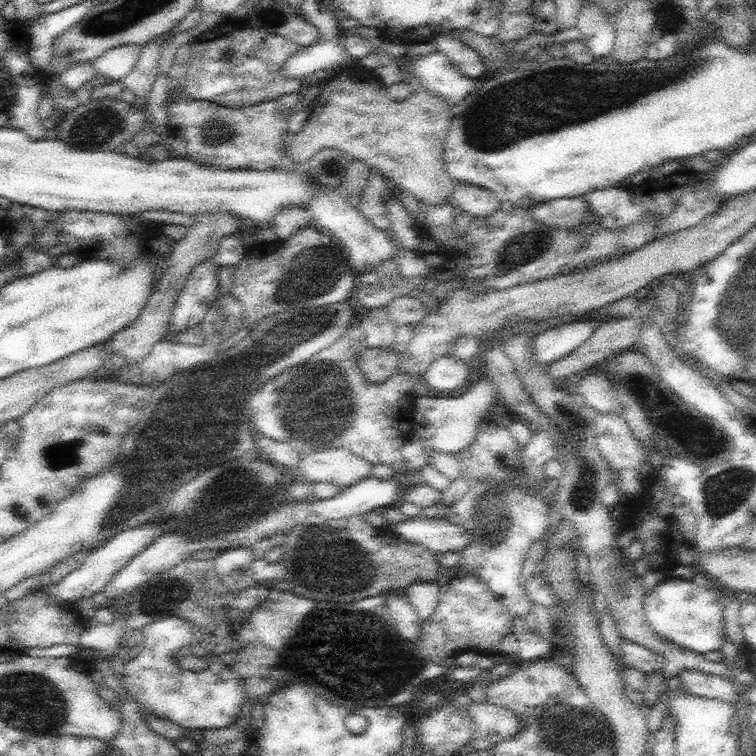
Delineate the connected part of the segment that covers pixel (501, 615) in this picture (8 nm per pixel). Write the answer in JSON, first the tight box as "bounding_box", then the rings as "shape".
{"bounding_box":[415,573,514,664],"shape":[[[466,573],[461,576],[454,577],[450,582],[439,586],[439,604],[436,611],[427,619],[427,622],[422,625],[423,630],[420,641],[415,644],[416,652],[427,660],[432,660],[437,664],[445,662],[450,657],[458,656],[464,652],[478,652],[478,654],[486,656],[502,655],[498,651],[500,641],[508,634],[512,634],[514,629],[514,616],[512,612],[496,599],[488,584],[482,577],[477,575],[469,576]]]}

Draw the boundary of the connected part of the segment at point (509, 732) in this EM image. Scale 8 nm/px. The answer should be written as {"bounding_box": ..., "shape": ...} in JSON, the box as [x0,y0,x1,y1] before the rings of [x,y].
{"bounding_box":[462,702,520,750],"shape":[[[472,702],[462,708],[466,710],[471,717],[475,727],[474,739],[470,741],[470,745],[476,750],[490,750],[494,745],[506,741],[508,737],[514,735],[520,729],[519,719],[513,714],[513,711],[508,711],[504,706],[496,706],[496,704],[484,704],[483,702]]]}

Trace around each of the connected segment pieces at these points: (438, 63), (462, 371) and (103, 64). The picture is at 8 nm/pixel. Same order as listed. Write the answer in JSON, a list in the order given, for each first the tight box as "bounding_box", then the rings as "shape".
[{"bounding_box":[399,51,478,108],"shape":[[[435,51],[434,53],[423,55],[419,58],[407,57],[407,55],[404,57],[405,60],[399,67],[401,69],[406,69],[410,77],[413,75],[419,77],[423,87],[426,87],[429,92],[444,98],[451,108],[456,106],[459,102],[462,102],[464,98],[473,93],[476,88],[478,80],[464,76],[464,74],[458,70],[456,64],[450,60],[450,57],[442,52]]]},{"bounding_box":[421,355,472,392],"shape":[[[453,355],[438,358],[430,364],[430,368],[421,377],[433,390],[450,392],[456,388],[465,388],[472,380],[470,366]]]},{"bounding_box":[93,45,140,81],"shape":[[[140,45],[117,46],[93,60],[94,70],[112,81],[121,81],[138,63],[140,51]]]}]

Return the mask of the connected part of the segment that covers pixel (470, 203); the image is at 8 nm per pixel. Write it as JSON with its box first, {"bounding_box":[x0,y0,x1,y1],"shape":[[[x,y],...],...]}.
{"bounding_box":[452,183,500,217],"shape":[[[455,183],[452,202],[474,217],[489,217],[500,209],[495,192],[470,183]]]}

